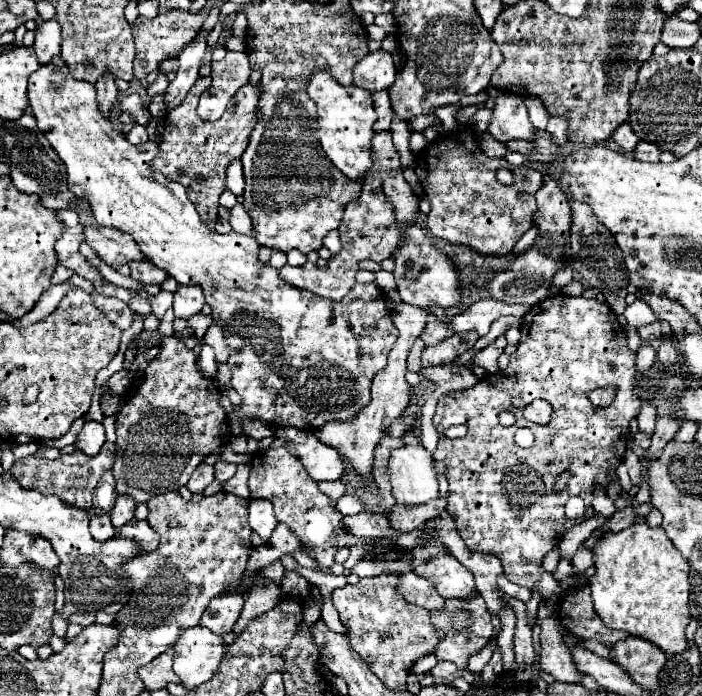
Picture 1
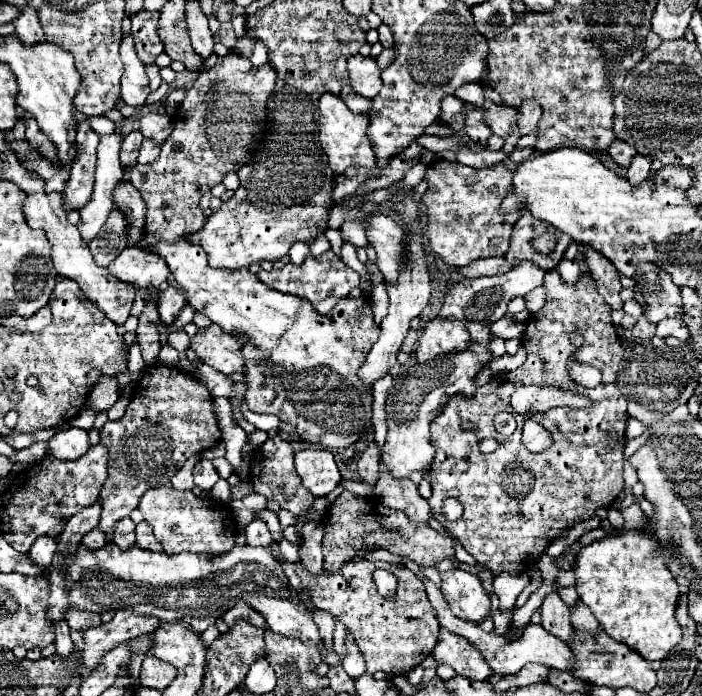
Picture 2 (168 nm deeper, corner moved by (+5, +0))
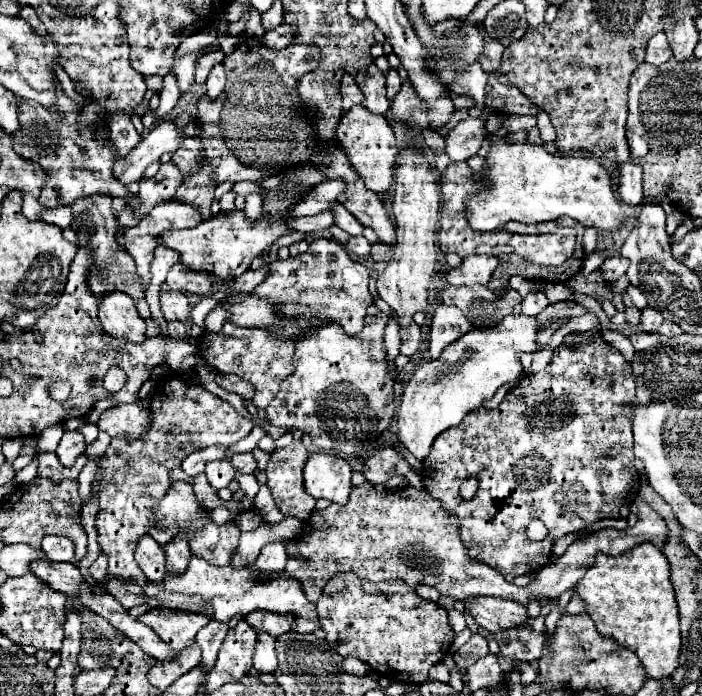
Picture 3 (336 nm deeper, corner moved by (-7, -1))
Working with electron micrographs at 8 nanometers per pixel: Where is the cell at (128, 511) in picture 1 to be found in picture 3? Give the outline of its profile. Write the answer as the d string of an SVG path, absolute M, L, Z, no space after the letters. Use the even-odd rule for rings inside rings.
M148 534L140 536L136 544L136 564L152 582L158 582L160 578L164 578L164 572L166 572L164 552L160 550L160 544Z

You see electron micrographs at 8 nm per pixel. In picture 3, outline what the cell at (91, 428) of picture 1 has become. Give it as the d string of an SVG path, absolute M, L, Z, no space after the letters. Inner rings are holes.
M64 432L62 440L56 448L56 456L60 458L62 466L70 468L70 466L74 466L76 458L80 454L84 454L84 450L86 450L86 440L80 432Z

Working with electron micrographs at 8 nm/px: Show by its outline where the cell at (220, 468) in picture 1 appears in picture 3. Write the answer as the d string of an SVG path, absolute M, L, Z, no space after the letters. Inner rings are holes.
M234 454L230 458L230 464L240 474L252 474L256 470L256 460L252 454Z

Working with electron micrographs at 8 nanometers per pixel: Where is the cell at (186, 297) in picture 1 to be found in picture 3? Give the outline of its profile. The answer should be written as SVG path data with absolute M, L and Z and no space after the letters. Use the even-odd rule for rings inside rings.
M160 292L160 304L164 318L168 322L172 320L186 322L190 318L190 304L184 292Z

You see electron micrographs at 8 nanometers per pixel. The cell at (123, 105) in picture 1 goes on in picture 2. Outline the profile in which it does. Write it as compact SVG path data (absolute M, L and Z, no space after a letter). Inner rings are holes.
M148 113L140 119L140 133L146 139L152 139L156 145L162 145L168 135L172 133L172 119L168 115L160 115L160 113Z

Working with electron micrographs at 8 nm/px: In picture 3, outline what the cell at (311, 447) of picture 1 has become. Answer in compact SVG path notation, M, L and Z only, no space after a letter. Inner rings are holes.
M314 452L304 466L304 488L314 498L326 498L336 504L348 502L352 468L340 456Z

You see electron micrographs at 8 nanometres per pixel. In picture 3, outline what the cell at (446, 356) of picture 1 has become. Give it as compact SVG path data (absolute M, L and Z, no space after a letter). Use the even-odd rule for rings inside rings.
M440 304L434 310L430 326L430 356L438 358L448 344L456 342L472 329L472 324L456 306Z

